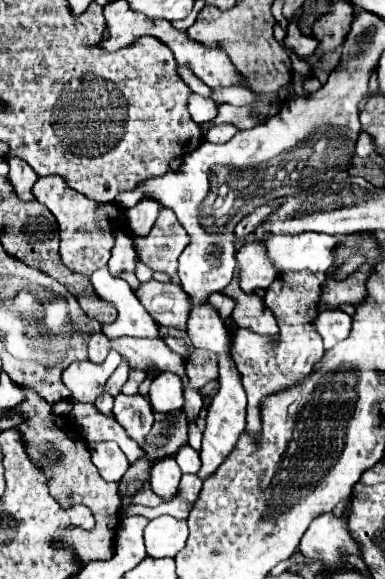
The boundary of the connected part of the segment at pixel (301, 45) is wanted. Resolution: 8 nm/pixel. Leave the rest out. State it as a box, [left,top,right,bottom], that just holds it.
[286,18,318,56]

